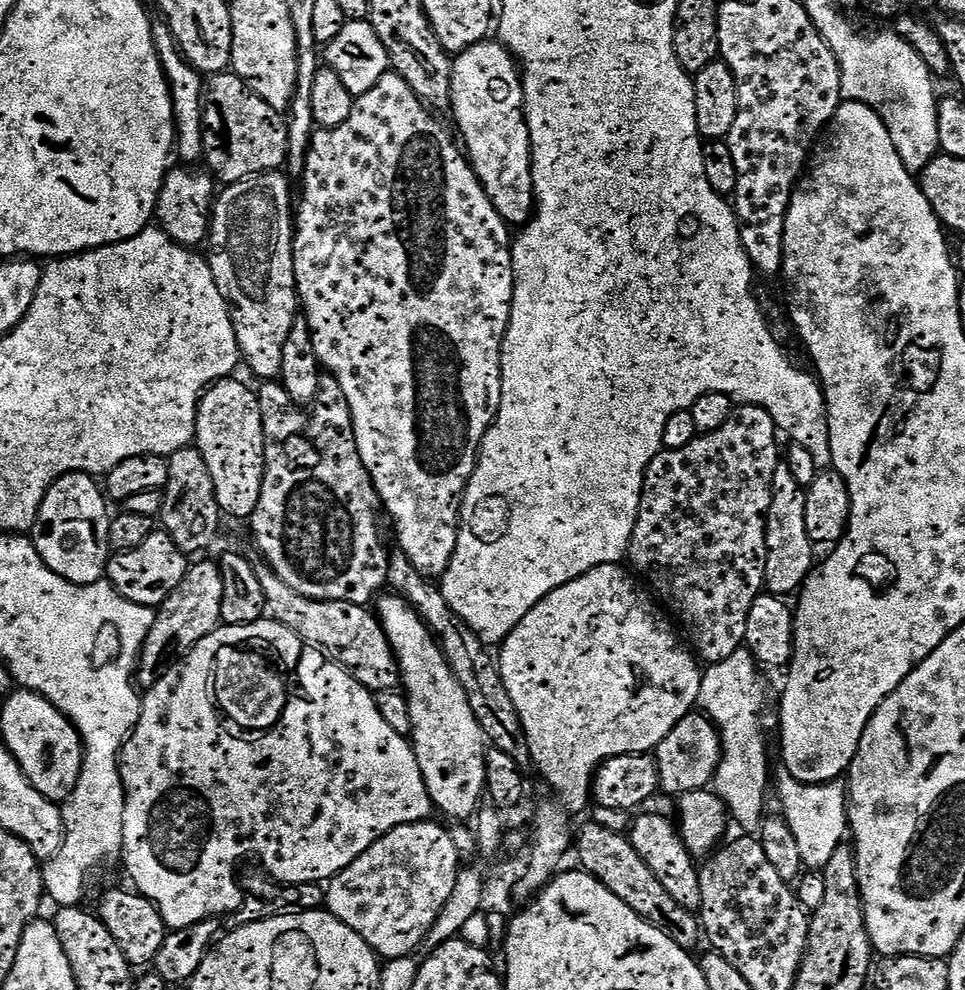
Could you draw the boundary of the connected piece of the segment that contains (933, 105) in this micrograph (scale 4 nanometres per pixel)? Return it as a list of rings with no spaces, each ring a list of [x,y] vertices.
[[[886,34],[886,68],[872,66],[872,109],[884,119],[890,138],[894,142],[894,150],[898,150],[898,158],[907,166],[908,171],[920,174],[940,152],[938,142],[938,95],[932,85],[932,74],[928,70],[929,61],[919,57],[915,48],[895,34]]]

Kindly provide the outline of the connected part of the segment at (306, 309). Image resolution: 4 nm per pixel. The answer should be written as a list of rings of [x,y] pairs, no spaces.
[[[388,70],[378,82],[377,86],[366,93],[364,96],[355,97],[350,118],[342,122],[342,126],[325,131],[320,144],[313,143],[308,150],[307,164],[302,175],[304,182],[304,201],[297,203],[294,208],[294,239],[292,241],[292,253],[294,254],[294,278],[296,279],[296,295],[299,307],[302,309],[303,319],[308,321],[309,330],[312,334],[313,350],[317,362],[325,373],[328,372],[336,379],[336,384],[340,387],[343,403],[348,405],[352,415],[352,428],[356,439],[356,453],[362,458],[366,470],[372,476],[372,485],[376,487],[377,494],[380,495],[380,503],[383,511],[392,515],[392,524],[396,527],[396,540],[399,551],[404,552],[406,558],[413,567],[427,578],[443,577],[444,571],[450,566],[450,562],[456,553],[458,546],[458,529],[460,526],[460,510],[464,502],[464,492],[468,489],[470,478],[476,469],[476,457],[480,454],[480,446],[484,442],[484,435],[490,430],[490,426],[496,421],[496,415],[500,412],[502,402],[502,342],[506,338],[506,330],[510,322],[512,313],[512,299],[514,298],[514,270],[512,269],[512,250],[510,247],[509,225],[505,224],[498,210],[490,202],[490,198],[484,193],[484,187],[480,185],[480,179],[472,171],[472,165],[462,155],[461,149],[452,145],[452,140],[448,137],[448,132],[435,120],[433,113],[429,111],[426,104],[399,75],[399,73]]]

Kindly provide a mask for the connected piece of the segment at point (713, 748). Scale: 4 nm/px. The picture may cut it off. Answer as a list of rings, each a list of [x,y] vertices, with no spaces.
[[[690,714],[666,734],[666,738],[654,749],[657,766],[660,769],[659,791],[679,798],[688,792],[707,789],[715,781],[716,771],[720,766],[720,733],[715,723],[707,715]]]

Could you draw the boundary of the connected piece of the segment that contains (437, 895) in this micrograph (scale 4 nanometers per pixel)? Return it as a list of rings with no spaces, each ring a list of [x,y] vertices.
[[[436,822],[403,824],[371,844],[345,872],[340,872],[327,881],[326,911],[341,920],[350,930],[354,930],[354,934],[362,937],[377,957],[385,961],[402,959],[413,955],[417,951],[415,948],[420,948],[425,943],[425,937],[454,891],[461,867],[462,860],[455,842]]]

